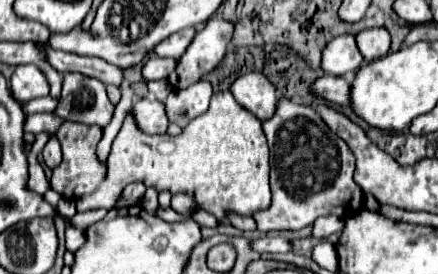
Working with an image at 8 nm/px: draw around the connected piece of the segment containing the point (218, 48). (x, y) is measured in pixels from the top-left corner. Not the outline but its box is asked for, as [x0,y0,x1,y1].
[170,17,234,89]

